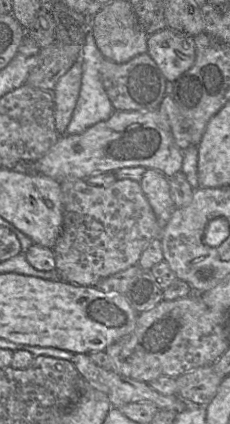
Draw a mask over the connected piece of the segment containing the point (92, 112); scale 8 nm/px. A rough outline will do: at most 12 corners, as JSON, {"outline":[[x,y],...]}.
{"outline":[[89,19],[80,54],[81,88],[67,135],[115,112],[101,80],[104,57]]}

